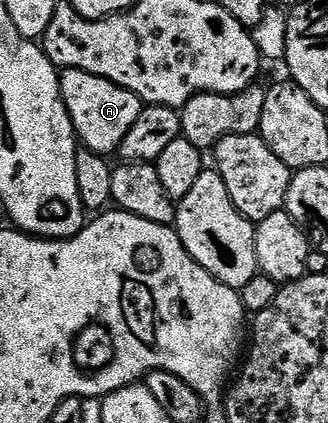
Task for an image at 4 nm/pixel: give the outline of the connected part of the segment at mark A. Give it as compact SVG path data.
M62 70L59 74L59 86L63 102L69 111L69 119L75 128L76 138L81 142L82 148L91 149L100 155L111 155L118 150L125 135L129 135L129 127L137 123L145 107L144 102L137 95L133 95L133 91L89 71Z

